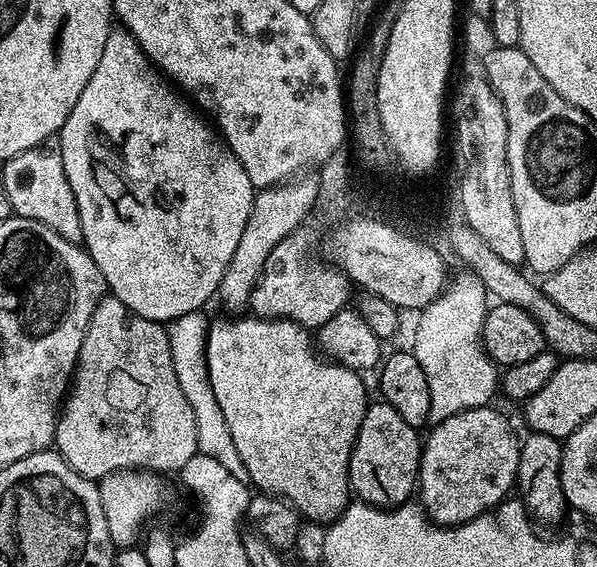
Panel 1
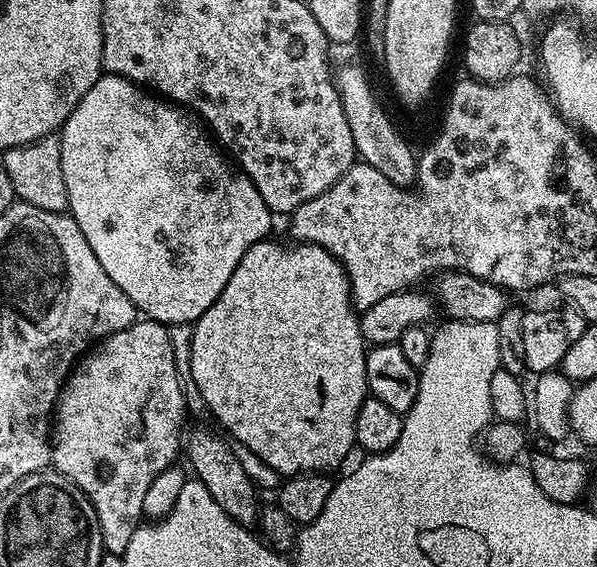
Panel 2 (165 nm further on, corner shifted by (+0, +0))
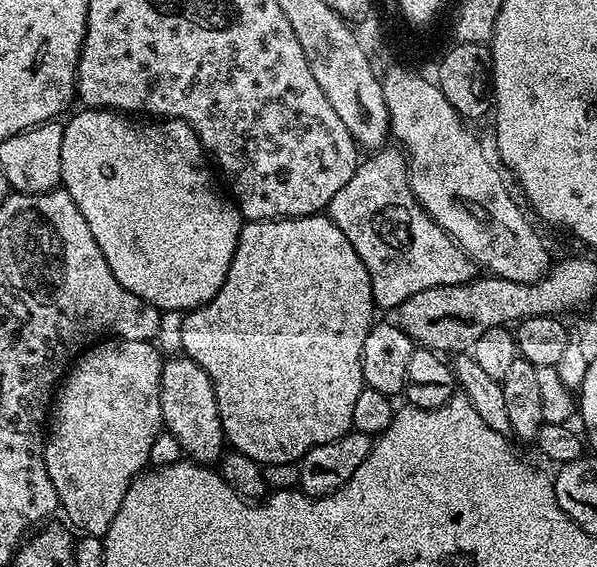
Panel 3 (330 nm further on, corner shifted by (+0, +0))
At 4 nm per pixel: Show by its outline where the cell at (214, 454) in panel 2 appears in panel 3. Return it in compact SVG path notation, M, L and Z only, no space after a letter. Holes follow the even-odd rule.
M177 354L164 360L160 379L160 405L162 406L162 428L178 438L181 453L187 459L205 466L212 466L219 461L226 451L226 441L222 422L218 414L218 402L214 386L202 366L189 356Z

